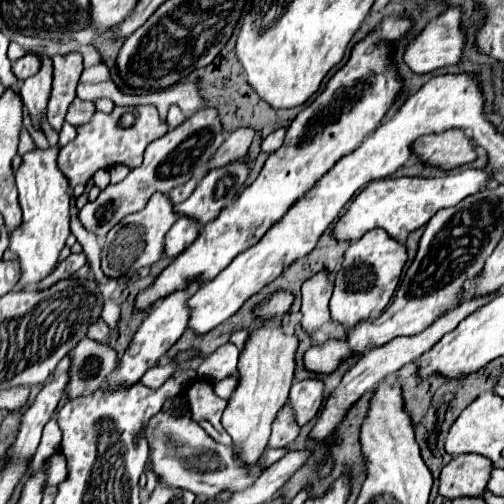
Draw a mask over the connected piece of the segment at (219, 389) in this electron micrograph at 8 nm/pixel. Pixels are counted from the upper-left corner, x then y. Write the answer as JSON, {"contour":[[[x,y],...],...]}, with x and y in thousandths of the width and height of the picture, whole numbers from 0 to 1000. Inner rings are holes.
{"contour":[[[452,746],[452,750],[437,754],[437,758],[429,758],[421,770],[425,770],[425,782],[429,786],[437,786],[437,790],[448,794],[464,778],[464,770],[468,770],[468,750],[464,746]]]}

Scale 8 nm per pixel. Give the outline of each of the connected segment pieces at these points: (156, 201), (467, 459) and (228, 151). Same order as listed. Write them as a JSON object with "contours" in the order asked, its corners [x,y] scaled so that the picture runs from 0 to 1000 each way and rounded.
{"contours":[[[[306,385],[294,405],[266,425],[254,425],[234,440],[210,468],[210,488],[202,496],[202,540],[214,552],[234,548],[262,548],[266,536],[302,528],[321,512],[325,492],[325,468],[341,452],[341,444],[353,437],[353,425],[341,417],[341,401],[325,385]]],[[[913,901],[897,909],[873,937],[869,980],[881,988],[956,984],[972,952],[976,917],[952,901]]],[[[472,254],[468,262],[460,262],[437,290],[437,298],[429,298],[429,306],[421,310],[421,321],[413,325],[413,337],[421,333],[440,333],[452,329],[476,313],[488,310],[492,290],[500,282],[504,258],[500,254]]]]}

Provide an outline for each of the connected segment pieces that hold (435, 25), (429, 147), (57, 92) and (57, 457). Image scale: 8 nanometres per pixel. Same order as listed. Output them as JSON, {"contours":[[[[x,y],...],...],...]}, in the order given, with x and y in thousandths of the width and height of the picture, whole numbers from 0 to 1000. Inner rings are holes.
{"contours":[[[[889,16],[877,32],[853,40],[845,48],[845,56],[802,91],[798,115],[821,147],[849,147],[877,131],[905,127],[913,119],[921,79],[925,79],[925,67],[917,63],[917,24],[913,24],[913,16]]],[[[885,258],[877,266],[849,266],[817,286],[817,306],[837,321],[873,337],[901,337],[944,313],[937,278],[921,258]]],[[[143,103],[131,111],[103,111],[107,123],[107,163],[95,202],[95,242],[107,258],[119,258],[139,202],[151,194],[151,167],[163,143],[163,107]]],[[[113,897],[93,911],[93,964],[113,964],[135,940],[129,905]]]]}

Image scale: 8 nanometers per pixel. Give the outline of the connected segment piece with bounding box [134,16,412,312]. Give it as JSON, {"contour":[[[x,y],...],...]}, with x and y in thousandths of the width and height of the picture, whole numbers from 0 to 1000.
{"contour":[[[770,32],[746,63],[702,91],[690,127],[671,139],[651,159],[643,183],[583,234],[567,258],[563,286],[536,306],[516,349],[472,389],[472,397],[444,409],[429,437],[401,448],[393,472],[317,540],[302,567],[270,587],[266,611],[274,619],[294,615],[310,595],[329,591],[349,575],[365,575],[373,560],[409,563],[429,552],[429,544],[440,540],[472,504],[504,488],[532,452],[571,421],[583,397],[611,381],[679,310],[706,298],[706,290],[754,250],[798,167],[786,155],[782,127],[774,123],[774,83],[798,75],[813,52],[813,36]]]}

